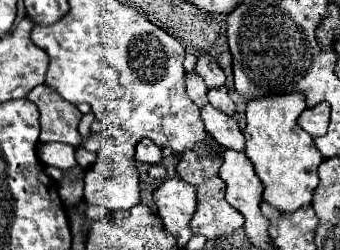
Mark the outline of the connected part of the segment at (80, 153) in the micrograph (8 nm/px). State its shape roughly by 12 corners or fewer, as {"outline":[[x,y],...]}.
{"outline":[[83,149],[75,151],[75,159],[83,169],[97,163],[97,155]]}

